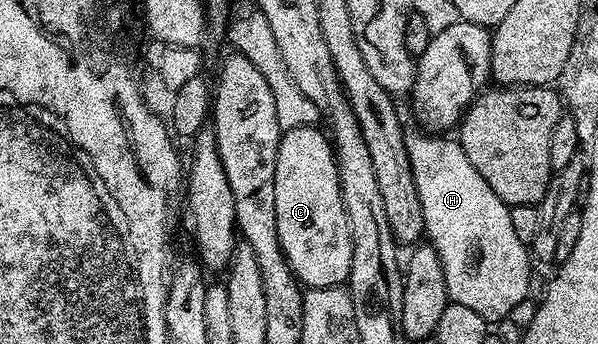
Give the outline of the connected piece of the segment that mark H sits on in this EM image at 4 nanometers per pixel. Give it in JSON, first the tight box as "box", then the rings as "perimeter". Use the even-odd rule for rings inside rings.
{"box":[394,100,533,324],"perimeter":[[[397,100],[394,108],[397,120],[402,124],[405,148],[409,154],[410,167],[413,168],[418,199],[421,200],[425,218],[424,233],[442,262],[448,299],[472,309],[489,324],[497,324],[510,317],[513,314],[511,312],[526,301],[527,286],[533,277],[531,254],[528,245],[514,231],[511,209],[485,183],[456,139],[423,133],[422,127],[417,125],[410,101]]]}

